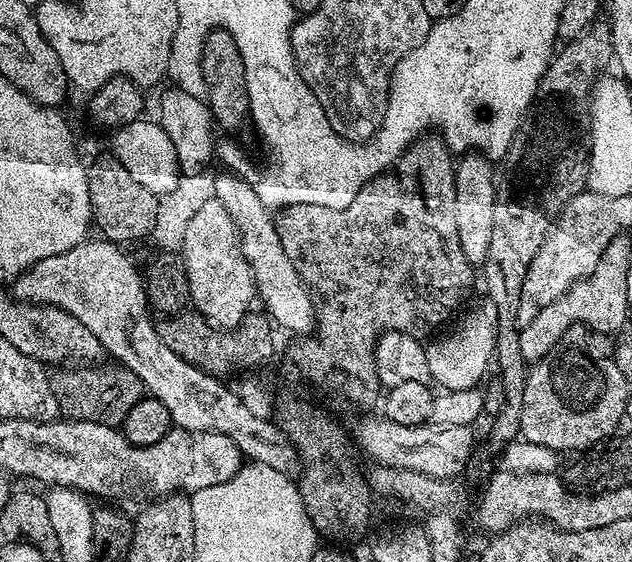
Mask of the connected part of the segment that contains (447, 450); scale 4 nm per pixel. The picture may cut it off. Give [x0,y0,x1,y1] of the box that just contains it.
[354,414,473,481]

